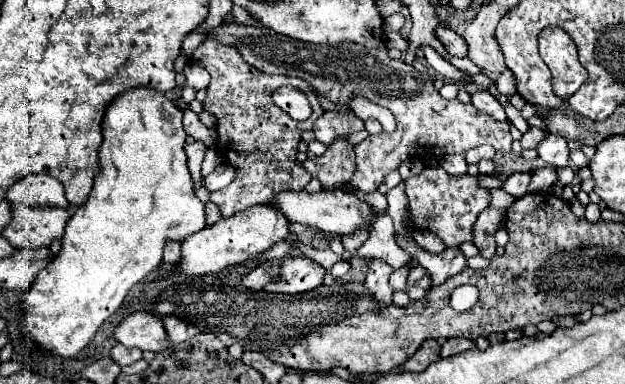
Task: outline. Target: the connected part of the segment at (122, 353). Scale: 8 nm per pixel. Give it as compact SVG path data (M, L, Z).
M119 343L119 345L115 345L115 347L113 347L111 357L113 357L119 365L131 365L131 363L135 363L135 361L139 361L139 359L141 359L141 351L139 351L139 349L121 347L121 343Z

